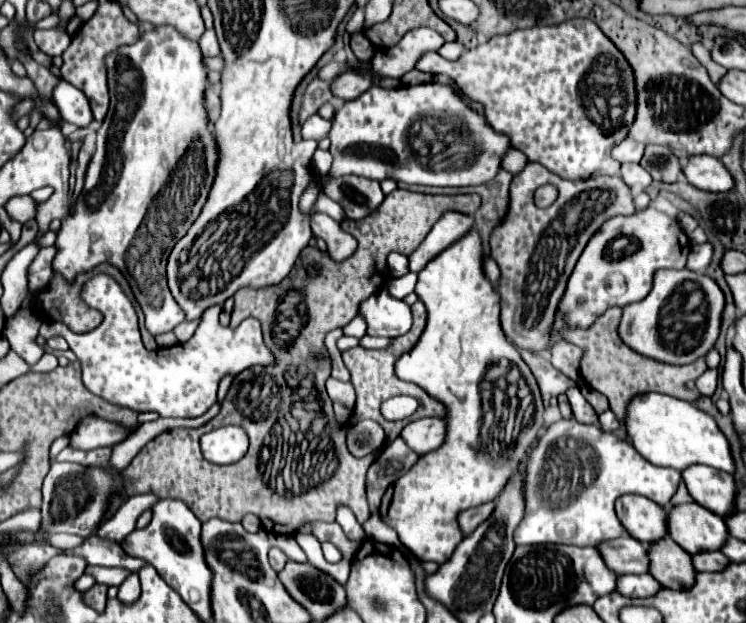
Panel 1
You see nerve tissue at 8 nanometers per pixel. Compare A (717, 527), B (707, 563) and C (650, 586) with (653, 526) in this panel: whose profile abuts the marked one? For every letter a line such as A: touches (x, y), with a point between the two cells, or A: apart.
A: touches (666, 522)
B: apart
C: apart

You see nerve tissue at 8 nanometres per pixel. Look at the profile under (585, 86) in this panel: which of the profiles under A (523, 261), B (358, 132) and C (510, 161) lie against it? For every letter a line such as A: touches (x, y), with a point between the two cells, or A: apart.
A: touches (570, 179)
B: touches (497, 130)
C: touches (521, 152)

